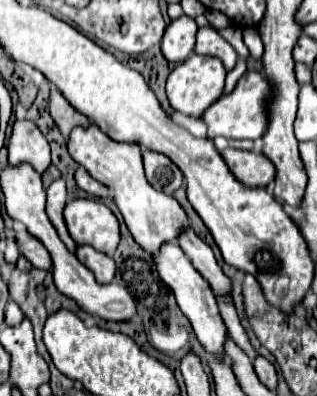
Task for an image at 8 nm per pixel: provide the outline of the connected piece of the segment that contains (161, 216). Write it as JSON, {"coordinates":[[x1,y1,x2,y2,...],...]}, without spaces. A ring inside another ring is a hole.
{"coordinates":[[94,123,88,127,74,127,68,137,68,153,82,165,96,181,106,185,118,205,136,243,146,251,156,251,164,241,176,241,178,231,188,225,188,217,178,201,162,191,156,191,144,177,142,153,138,143,120,143,104,135]]}

